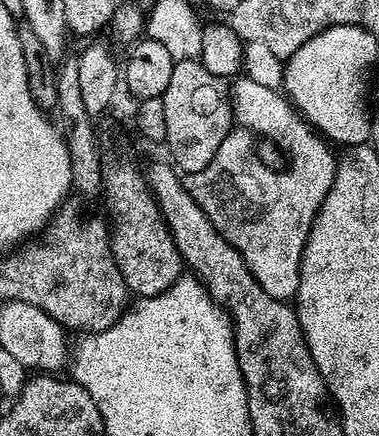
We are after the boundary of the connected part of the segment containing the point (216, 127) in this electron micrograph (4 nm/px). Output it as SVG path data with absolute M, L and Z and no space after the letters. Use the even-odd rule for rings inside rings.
M199 58L176 60L173 78L169 78L169 86L161 99L165 106L165 147L175 155L174 163L187 174L205 170L205 166L213 162L217 146L221 146L233 127L231 84L217 74L211 74Z

